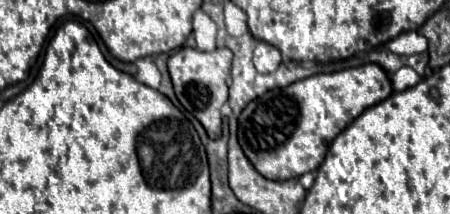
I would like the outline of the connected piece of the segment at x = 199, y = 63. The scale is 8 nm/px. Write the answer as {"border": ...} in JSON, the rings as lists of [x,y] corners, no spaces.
{"border":[[[182,47],[168,59],[168,71],[178,101],[204,125],[210,139],[218,139],[222,135],[222,107],[228,101],[230,63],[232,63],[232,51],[226,47],[210,53],[192,47]]]}

